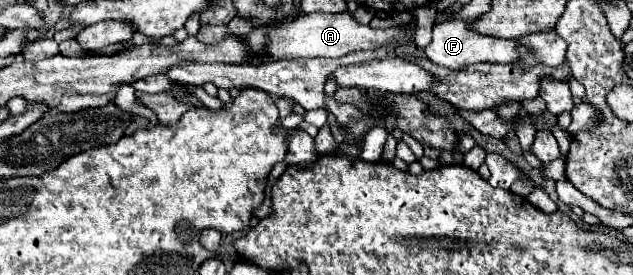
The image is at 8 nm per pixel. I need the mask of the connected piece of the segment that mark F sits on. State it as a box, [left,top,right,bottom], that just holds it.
[425,19,527,69]

